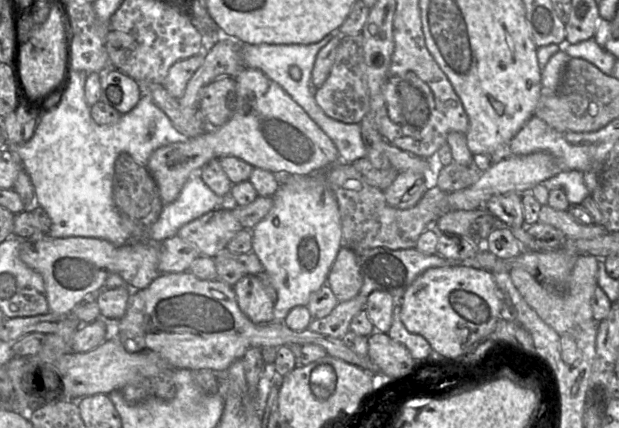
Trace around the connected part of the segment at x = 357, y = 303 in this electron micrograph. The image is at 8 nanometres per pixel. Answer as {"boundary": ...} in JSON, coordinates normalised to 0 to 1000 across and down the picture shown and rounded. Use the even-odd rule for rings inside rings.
{"boundary":[[[580,685],[562,703],[548,706],[530,738],[504,745],[498,769],[553,792],[565,771],[569,745],[590,722],[591,703],[593,694]]]}

